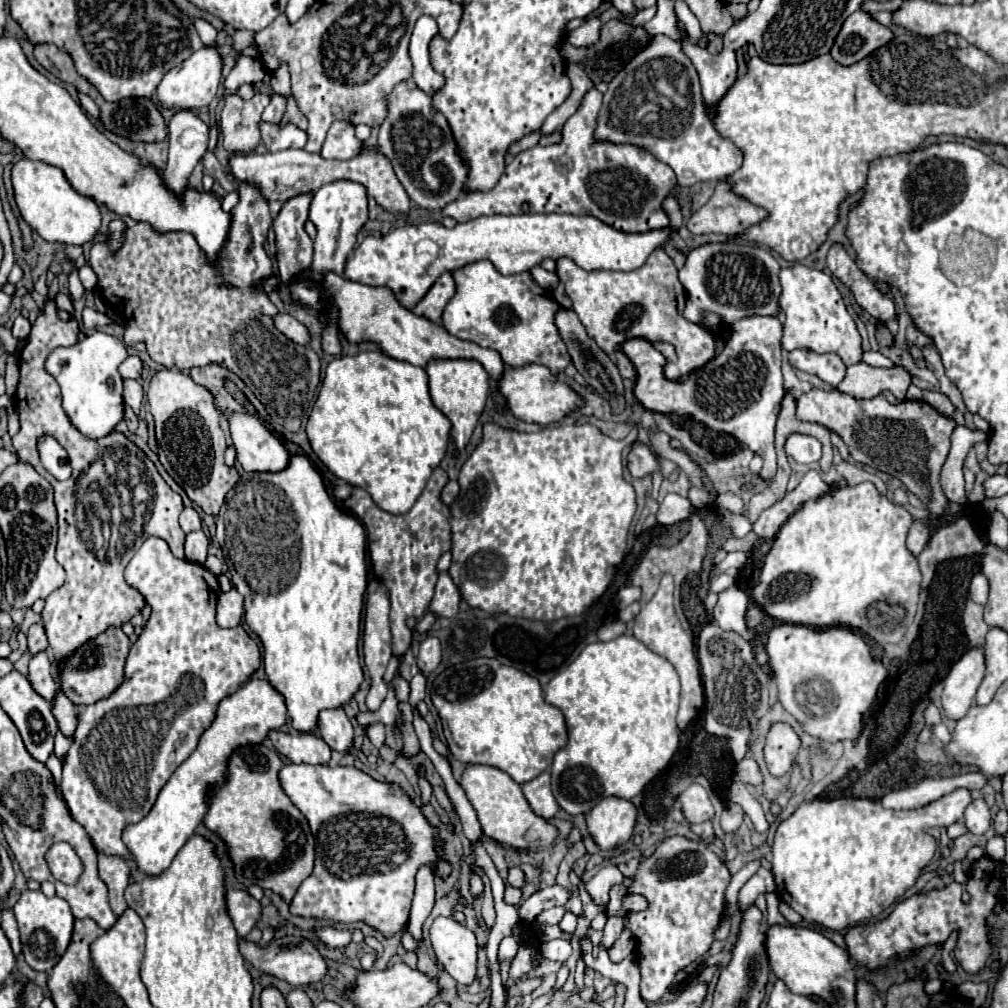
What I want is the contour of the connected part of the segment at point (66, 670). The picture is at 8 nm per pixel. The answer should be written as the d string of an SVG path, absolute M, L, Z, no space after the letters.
M110 628L106 634L100 634L98 638L86 642L86 646L78 648L74 658L70 662L62 664L62 690L66 690L66 696L78 704L94 704L102 698L108 698L118 690L118 686L124 682L124 662L130 650L130 640L120 628Z

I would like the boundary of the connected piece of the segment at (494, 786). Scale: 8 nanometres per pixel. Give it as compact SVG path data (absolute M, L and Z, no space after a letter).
M472 764L462 772L462 780L460 786L466 792L466 798L470 800L470 804L474 806L482 832L500 842L500 844L508 844L512 848L546 848L550 846L556 836L558 830L548 824L544 818L536 816L532 812L532 808L528 806L520 784L516 784L506 772L494 768L494 766L482 766L482 764Z

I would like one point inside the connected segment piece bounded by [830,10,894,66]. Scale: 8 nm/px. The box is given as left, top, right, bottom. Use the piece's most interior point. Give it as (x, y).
(861, 34)

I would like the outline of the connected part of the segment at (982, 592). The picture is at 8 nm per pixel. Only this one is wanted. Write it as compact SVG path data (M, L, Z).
M982 572L974 574L974 578L972 578L972 582L970 582L970 598L972 598L974 602L978 602L978 604L986 604L986 600L988 600L988 590L990 590L988 578L986 578Z

